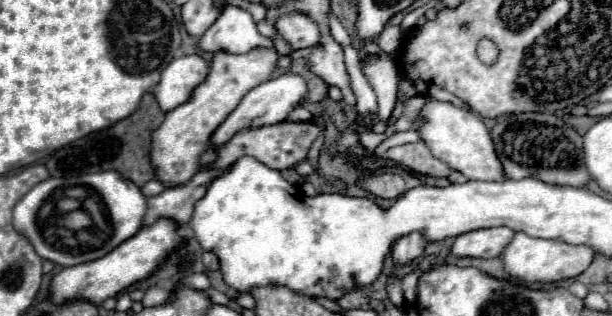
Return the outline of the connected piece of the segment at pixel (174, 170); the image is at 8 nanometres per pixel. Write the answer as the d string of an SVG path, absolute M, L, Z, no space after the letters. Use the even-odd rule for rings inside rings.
M255 48L249 54L225 54L217 52L213 56L213 64L209 76L203 84L197 86L193 98L175 110L165 114L165 122L153 132L153 150L151 160L157 168L155 176L165 186L179 186L191 180L191 176L199 170L199 156L209 148L209 138L213 130L235 110L239 100L255 86L267 82L271 72L275 70L277 52L271 48Z

